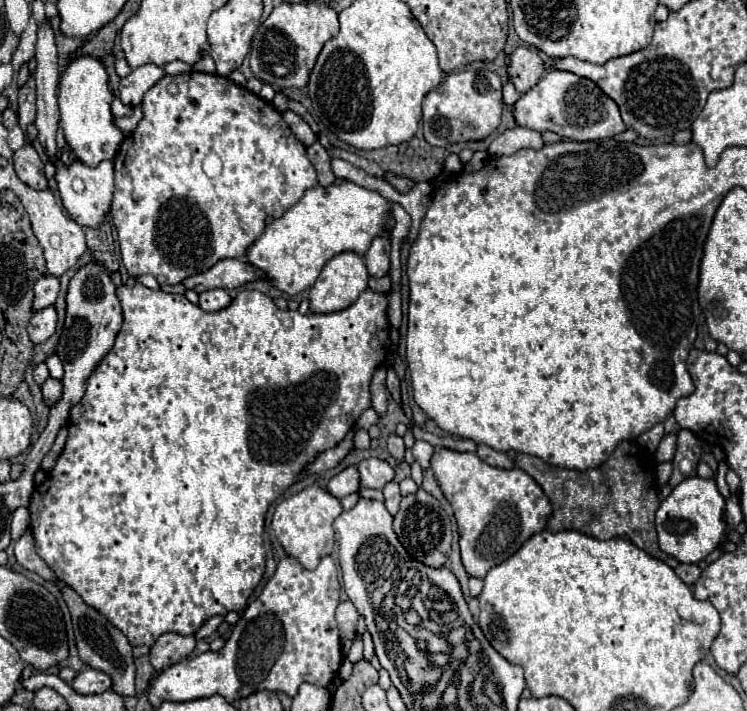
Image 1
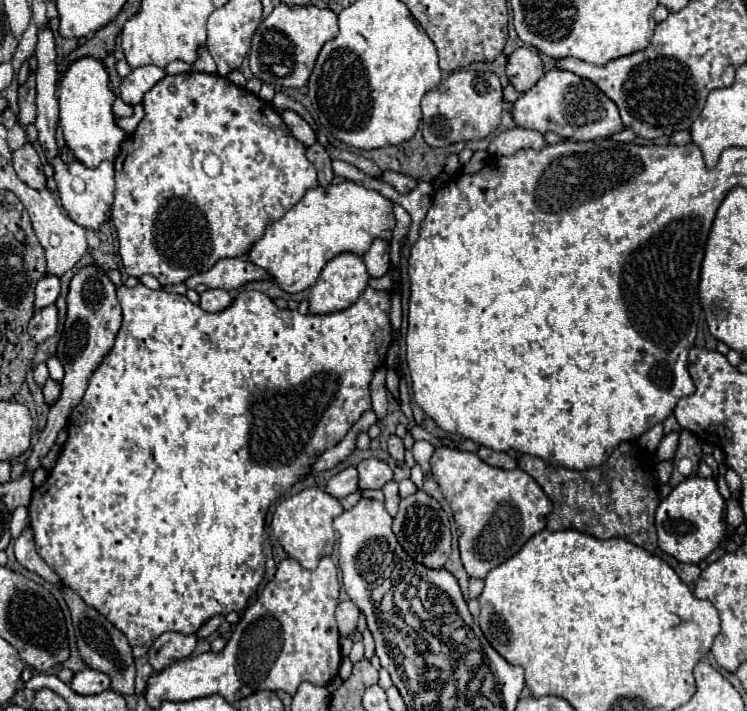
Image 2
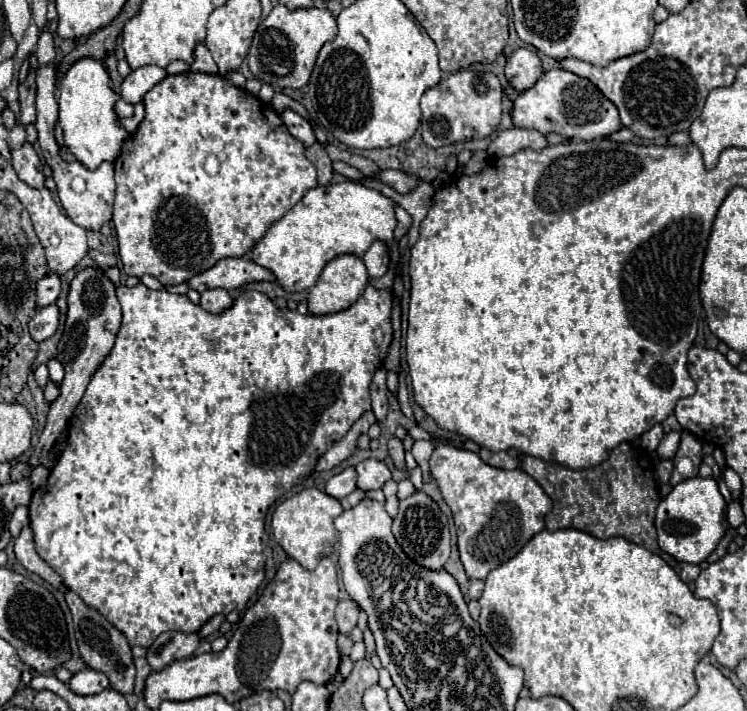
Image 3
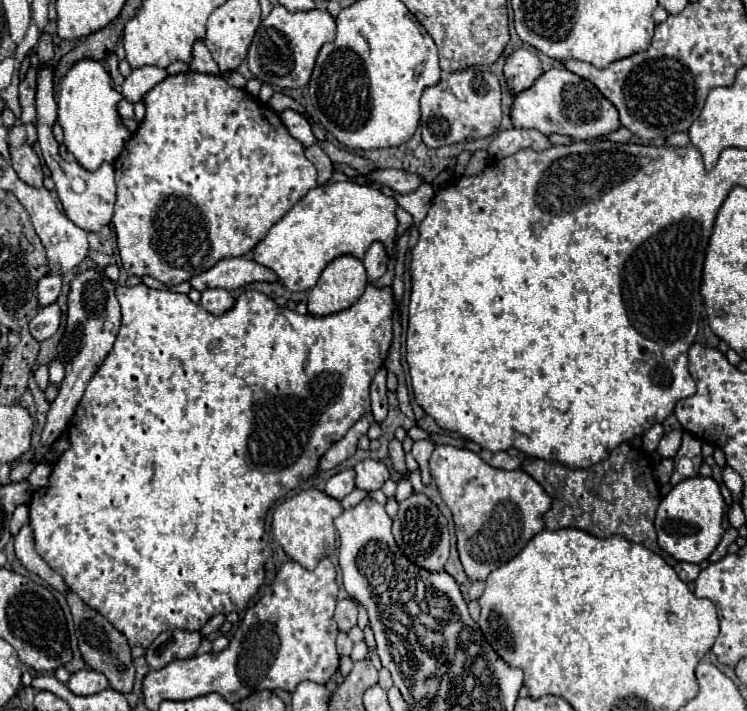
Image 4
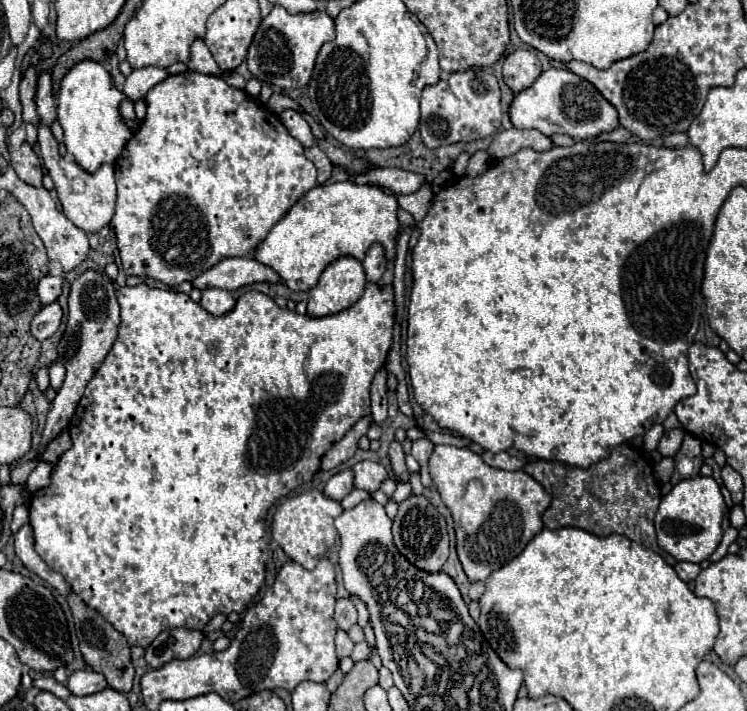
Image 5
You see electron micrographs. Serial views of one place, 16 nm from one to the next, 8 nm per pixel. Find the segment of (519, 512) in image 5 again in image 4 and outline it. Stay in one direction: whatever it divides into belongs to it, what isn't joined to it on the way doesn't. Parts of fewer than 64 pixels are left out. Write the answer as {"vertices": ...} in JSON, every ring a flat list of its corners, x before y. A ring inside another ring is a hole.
{"vertices":[[438,444,430,456,430,474,438,486,438,492,444,500,444,504,452,512,452,518,456,524,456,538,458,538,456,546,458,546,460,562,470,580,486,580,492,570,500,568,502,564,512,560,516,554,520,554,522,548,530,542,530,538,536,536,544,528,542,516,550,508,552,498,524,470,508,472,508,470,492,468,478,454,474,454,468,448]]}

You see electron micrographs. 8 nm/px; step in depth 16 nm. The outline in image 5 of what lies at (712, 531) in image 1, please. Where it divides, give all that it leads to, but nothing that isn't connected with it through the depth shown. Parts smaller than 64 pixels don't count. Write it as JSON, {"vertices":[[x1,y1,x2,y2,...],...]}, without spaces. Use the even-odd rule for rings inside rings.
{"vertices":[[712,476,686,478,662,498,662,504,654,516,658,546,670,552,676,560,700,564,702,560,708,560,718,548,726,528,726,514,728,506,718,482]]}

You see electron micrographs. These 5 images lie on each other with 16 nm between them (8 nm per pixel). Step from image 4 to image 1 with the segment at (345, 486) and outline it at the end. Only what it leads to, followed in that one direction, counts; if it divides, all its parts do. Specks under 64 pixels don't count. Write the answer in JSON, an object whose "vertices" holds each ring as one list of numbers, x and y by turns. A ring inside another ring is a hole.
{"vertices":[[348,466,346,470,342,470,326,486,326,490,332,496,336,496,338,500,352,494,352,492,358,492,358,488,360,488,360,474,358,474,356,466]]}

